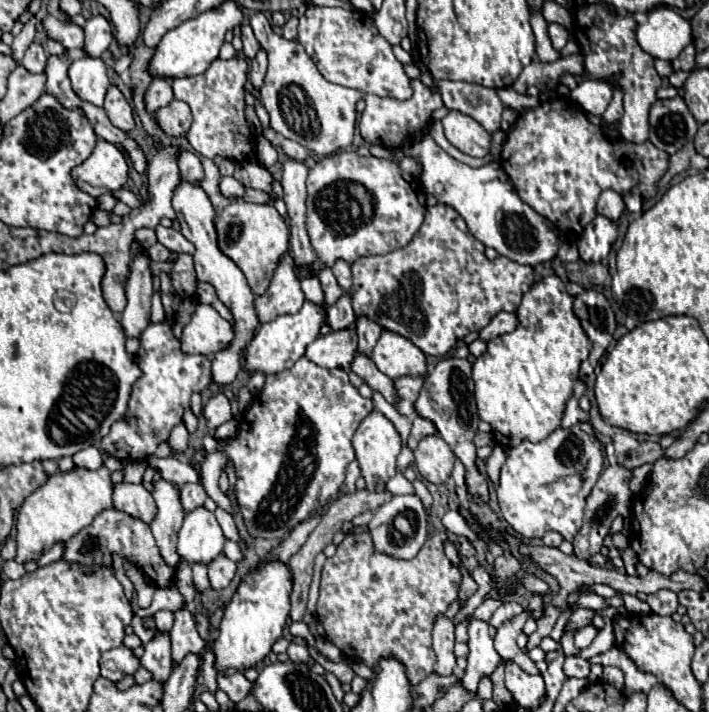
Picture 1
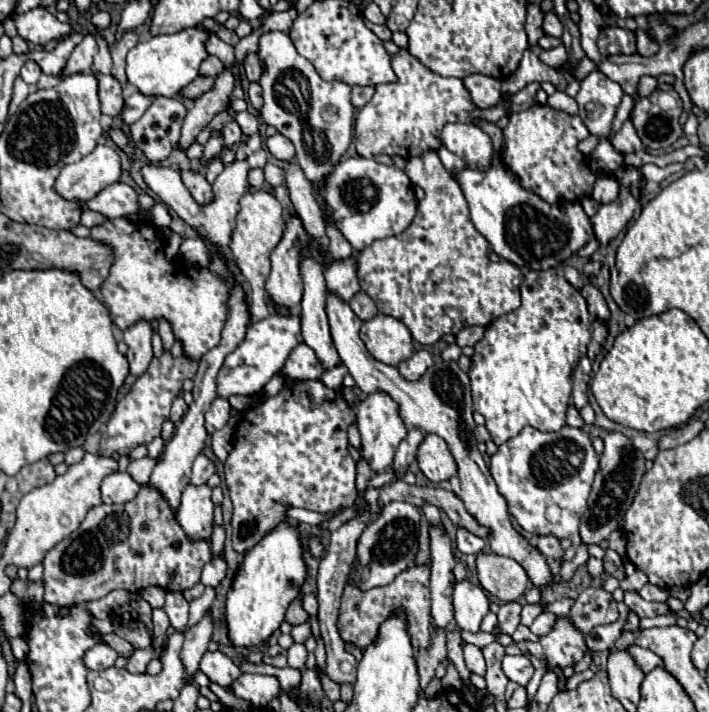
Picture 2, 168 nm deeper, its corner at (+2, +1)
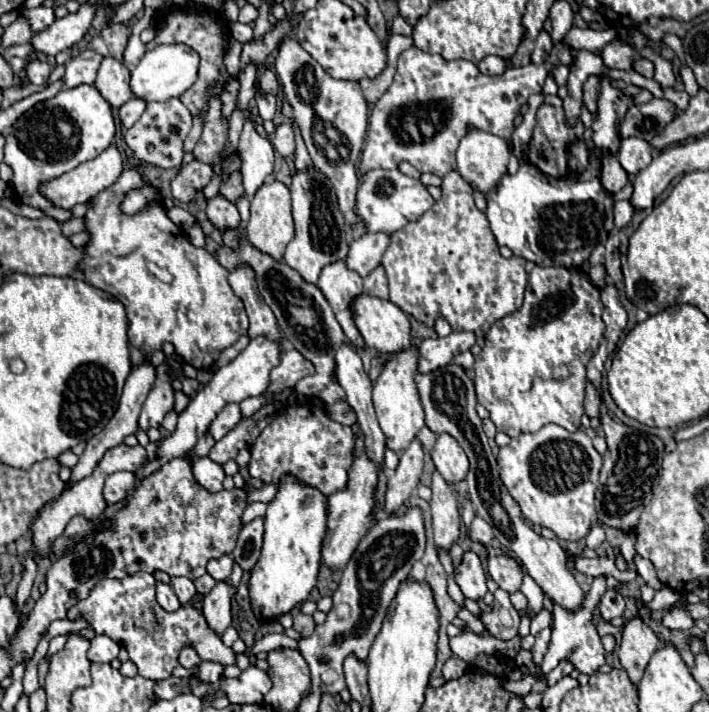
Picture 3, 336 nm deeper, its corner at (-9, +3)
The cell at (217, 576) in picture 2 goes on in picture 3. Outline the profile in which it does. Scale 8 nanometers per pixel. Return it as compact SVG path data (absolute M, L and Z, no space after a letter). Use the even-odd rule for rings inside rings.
M223 555L219 559L211 559L207 563L207 573L215 579L215 581L225 581L231 577L231 569L233 569L233 559L229 555Z

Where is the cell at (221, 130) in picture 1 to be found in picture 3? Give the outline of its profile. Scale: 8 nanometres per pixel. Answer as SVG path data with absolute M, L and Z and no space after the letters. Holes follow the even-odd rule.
M191 161L187 163L181 173L171 182L171 193L175 199L187 203L195 199L197 191L201 191L213 177L211 165Z

